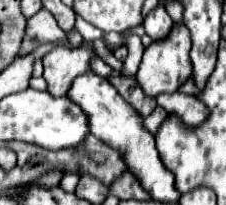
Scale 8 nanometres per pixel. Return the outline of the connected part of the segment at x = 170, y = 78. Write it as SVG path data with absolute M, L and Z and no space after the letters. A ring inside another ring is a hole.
M183 23L173 25L169 37L161 43L151 43L141 59L139 71L137 71L137 83L143 89L143 93L147 97L157 97L161 93L175 93L179 91L181 83L185 83L185 79L189 79L191 75L191 59L189 59L189 51L191 51L191 37L189 31Z

